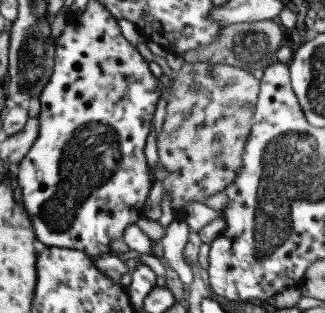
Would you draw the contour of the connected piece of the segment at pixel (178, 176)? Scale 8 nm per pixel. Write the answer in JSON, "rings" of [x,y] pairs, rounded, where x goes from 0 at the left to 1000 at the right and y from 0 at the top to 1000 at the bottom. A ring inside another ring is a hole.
{"rings":[[[566,198],[535,246],[520,300],[511,367],[483,441],[492,524],[514,562],[498,591],[526,623],[526,668],[538,696],[566,700],[569,655],[582,642],[628,649],[637,629],[698,604],[748,540],[748,482],[778,399],[778,355],[797,310],[800,259],[778,233],[711,208],[646,204],[643,198]]]}

